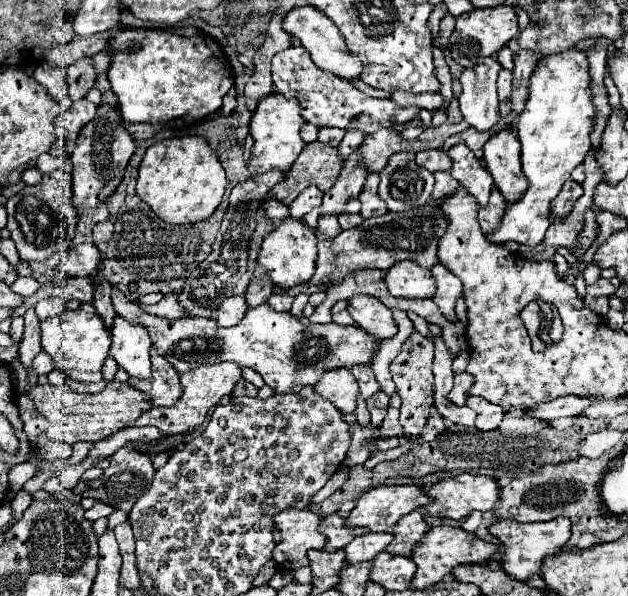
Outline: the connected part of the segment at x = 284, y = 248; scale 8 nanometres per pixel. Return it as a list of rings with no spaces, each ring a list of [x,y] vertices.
[[[284,218],[262,242],[260,254],[258,254],[258,264],[266,268],[268,276],[272,278],[274,284],[282,288],[292,288],[302,282],[308,282],[310,276],[314,274],[314,262],[316,262],[316,238],[314,230],[304,226],[302,218]]]

